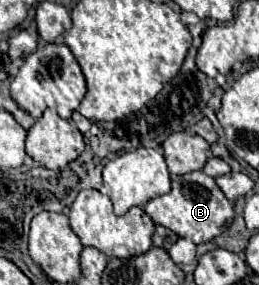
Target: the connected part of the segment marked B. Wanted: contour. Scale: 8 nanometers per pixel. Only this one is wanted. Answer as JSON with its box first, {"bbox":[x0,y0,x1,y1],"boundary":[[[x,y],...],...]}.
{"bbox":[144,171,234,245],"boundary":[[[192,171],[180,177],[174,177],[172,181],[172,191],[162,197],[154,197],[144,205],[144,211],[150,215],[150,219],[156,225],[164,225],[172,229],[178,237],[188,237],[196,245],[208,243],[214,237],[218,237],[234,217],[232,203],[224,197],[220,187],[212,177],[208,177],[202,171]]]}

